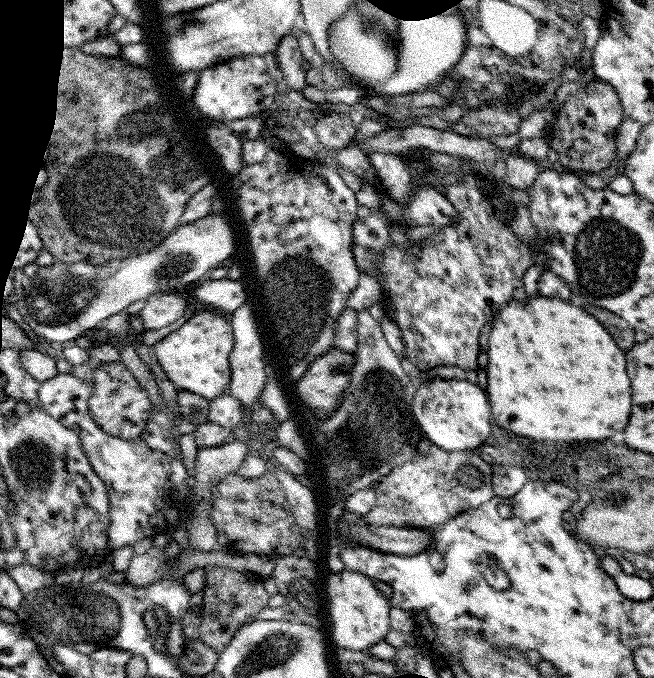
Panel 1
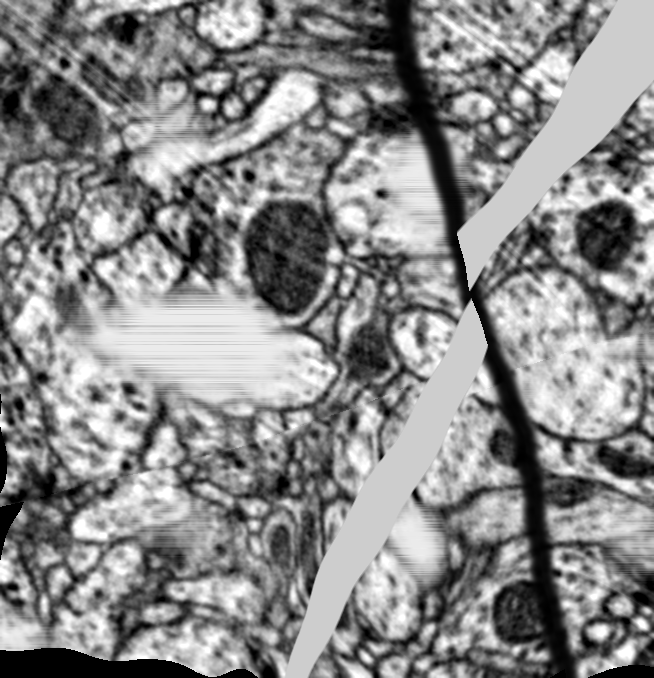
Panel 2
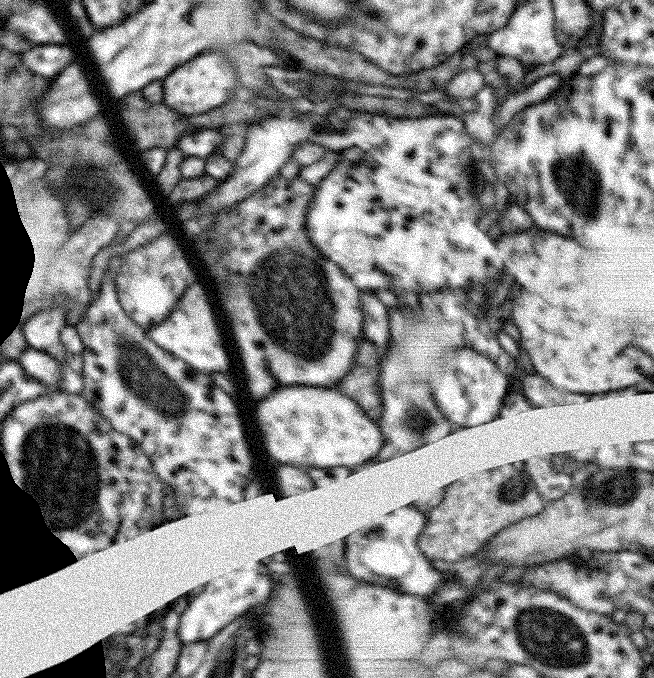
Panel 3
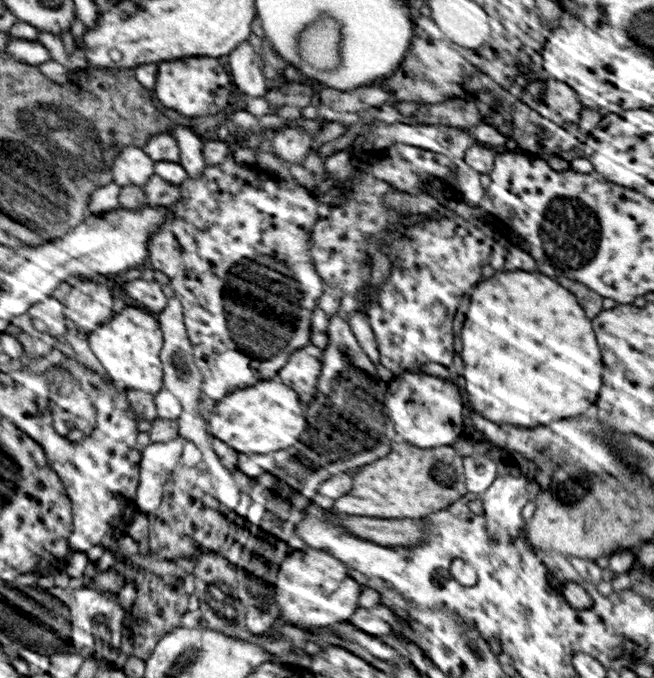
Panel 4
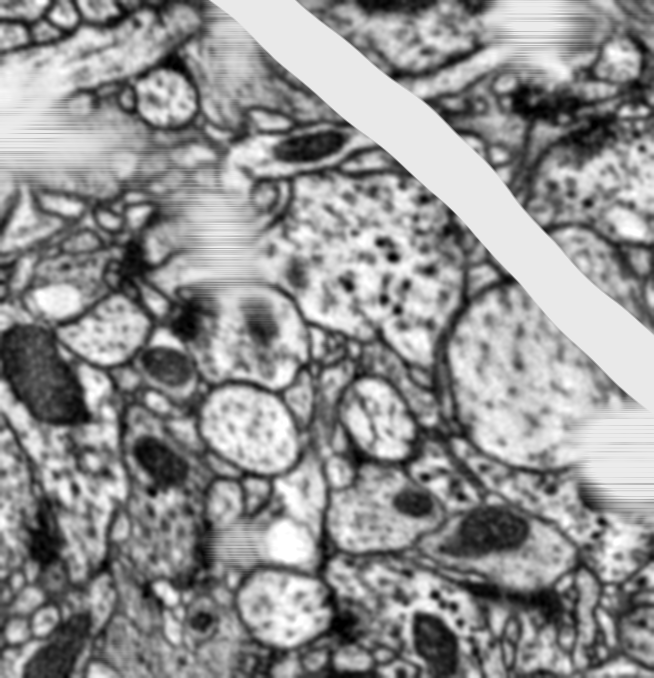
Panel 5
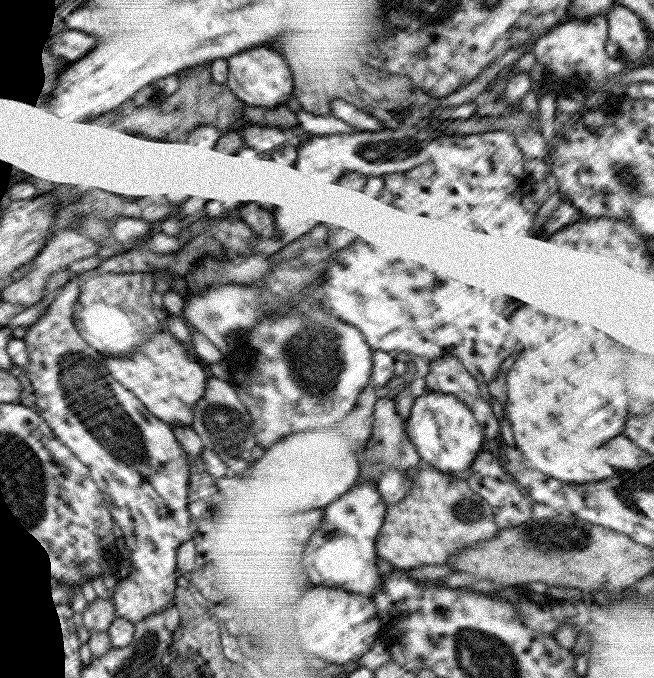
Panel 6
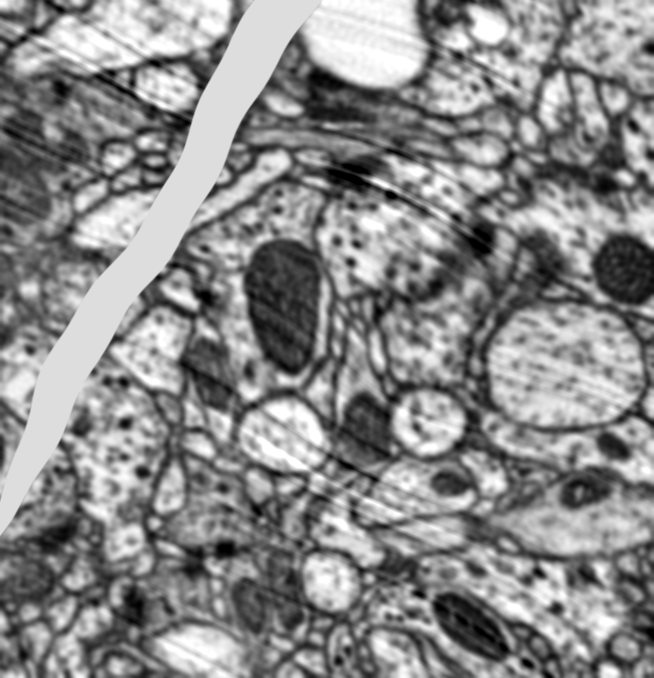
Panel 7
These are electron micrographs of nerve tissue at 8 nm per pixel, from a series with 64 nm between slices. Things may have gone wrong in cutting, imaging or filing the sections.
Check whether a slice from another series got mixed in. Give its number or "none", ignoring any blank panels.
none

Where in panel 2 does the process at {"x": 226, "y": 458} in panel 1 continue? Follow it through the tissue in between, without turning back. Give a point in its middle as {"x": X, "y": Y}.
{"x": 167, "y": 454}

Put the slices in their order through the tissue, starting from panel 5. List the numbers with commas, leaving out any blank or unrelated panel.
5, 6, 3, 2, 7, 4, 1

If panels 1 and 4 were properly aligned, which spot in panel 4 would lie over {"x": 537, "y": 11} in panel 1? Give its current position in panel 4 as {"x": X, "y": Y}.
{"x": 488, "y": 3}

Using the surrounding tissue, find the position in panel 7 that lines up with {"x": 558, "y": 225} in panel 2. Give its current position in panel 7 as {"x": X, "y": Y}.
{"x": 574, "y": 265}

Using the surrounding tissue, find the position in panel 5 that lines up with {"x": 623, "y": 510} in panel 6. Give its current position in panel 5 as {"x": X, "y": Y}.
{"x": 574, "y": 502}

